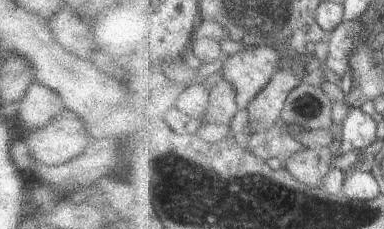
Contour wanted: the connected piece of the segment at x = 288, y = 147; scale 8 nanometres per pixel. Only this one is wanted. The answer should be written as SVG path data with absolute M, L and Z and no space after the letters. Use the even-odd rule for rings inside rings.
M281 123L270 128L267 132L255 134L251 138L251 150L263 160L279 158L288 161L297 152L303 152L307 148L291 132L287 132L287 125L282 125Z

